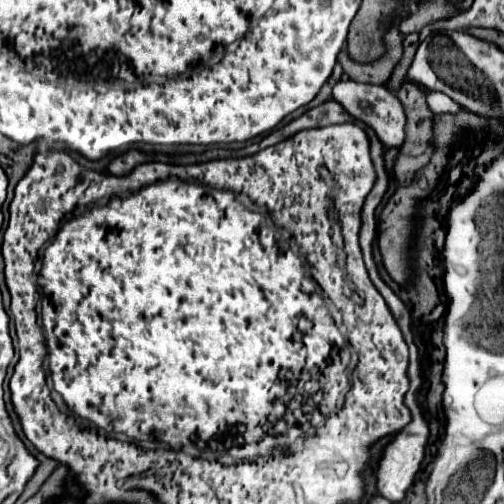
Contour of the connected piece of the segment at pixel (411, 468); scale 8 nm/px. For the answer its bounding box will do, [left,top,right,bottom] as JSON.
[376,387,428,503]

